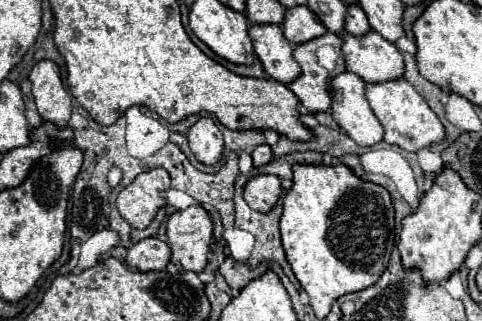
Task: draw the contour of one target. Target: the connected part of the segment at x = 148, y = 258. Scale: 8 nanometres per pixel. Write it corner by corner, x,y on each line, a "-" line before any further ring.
151,237
131,245
125,261
129,267
135,267
139,271
161,271
167,267
169,257
171,257
169,245
159,241
157,237

